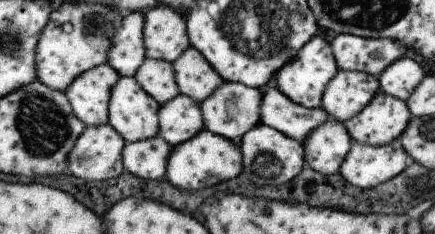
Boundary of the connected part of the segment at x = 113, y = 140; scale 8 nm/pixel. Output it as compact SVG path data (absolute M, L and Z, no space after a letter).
M109 123L96 127L85 127L68 156L68 168L85 180L111 180L124 172L122 152L126 142Z

